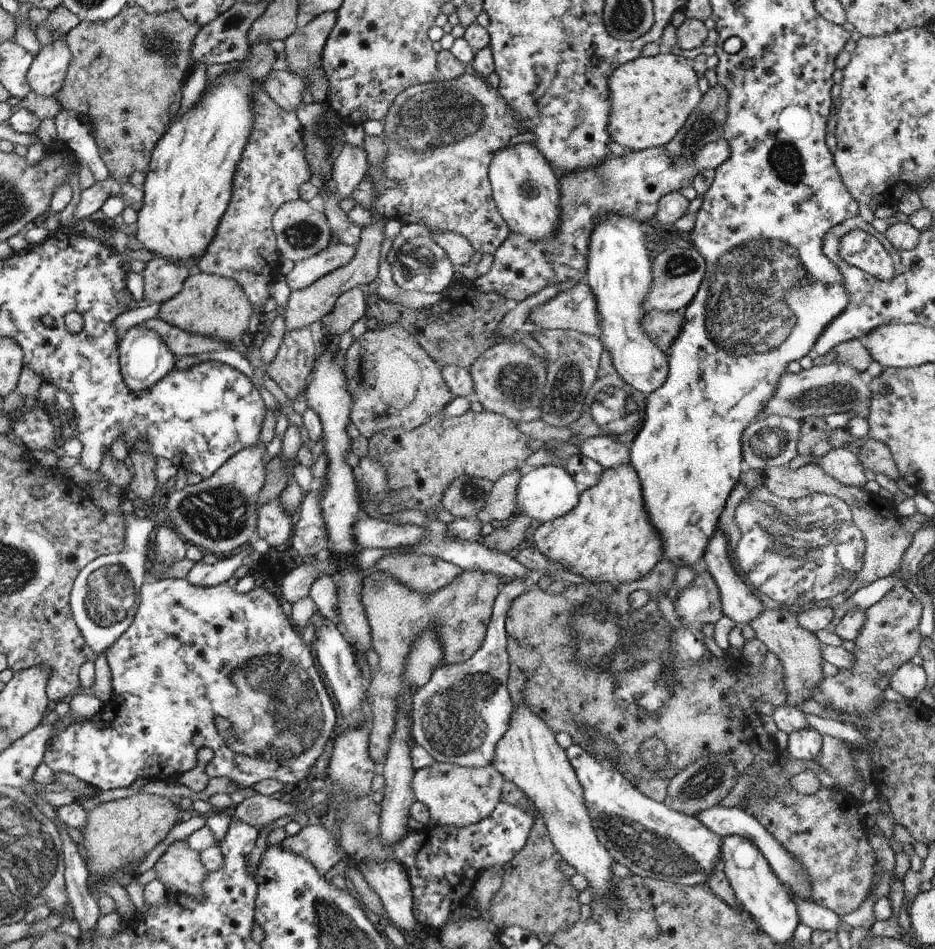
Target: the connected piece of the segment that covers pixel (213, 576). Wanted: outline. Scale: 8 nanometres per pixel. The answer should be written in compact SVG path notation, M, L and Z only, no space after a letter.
M241 554L232 556L232 558L224 556L214 565L204 564L200 561L194 564L192 570L188 572L186 580L193 586L214 587L233 578L236 570L245 562L246 559Z

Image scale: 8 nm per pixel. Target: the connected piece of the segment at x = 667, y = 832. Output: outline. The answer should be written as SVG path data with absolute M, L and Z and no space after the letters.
M577 743L570 746L565 752L583 788L585 803L599 840L608 849L608 853L616 863L626 866L632 874L640 877L649 877L656 881L671 881L672 883L682 882L683 885L688 886L699 883L707 884L715 869L719 865L722 866L723 839L711 832L696 816L674 811L667 802L658 803L647 798L620 771L598 762L594 756Z

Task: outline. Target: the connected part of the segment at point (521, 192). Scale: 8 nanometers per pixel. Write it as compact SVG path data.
M532 143L516 144L495 154L489 167L489 180L497 212L509 227L512 235L523 235L527 240L538 243L551 240L561 226L561 205L558 177L544 156Z

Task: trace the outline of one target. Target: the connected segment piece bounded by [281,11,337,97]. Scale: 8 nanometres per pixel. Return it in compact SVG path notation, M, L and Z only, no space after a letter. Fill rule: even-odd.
M326 12L281 42L288 72L306 80L315 97L322 97L329 91L327 76L321 68L321 55L336 20L336 13Z

